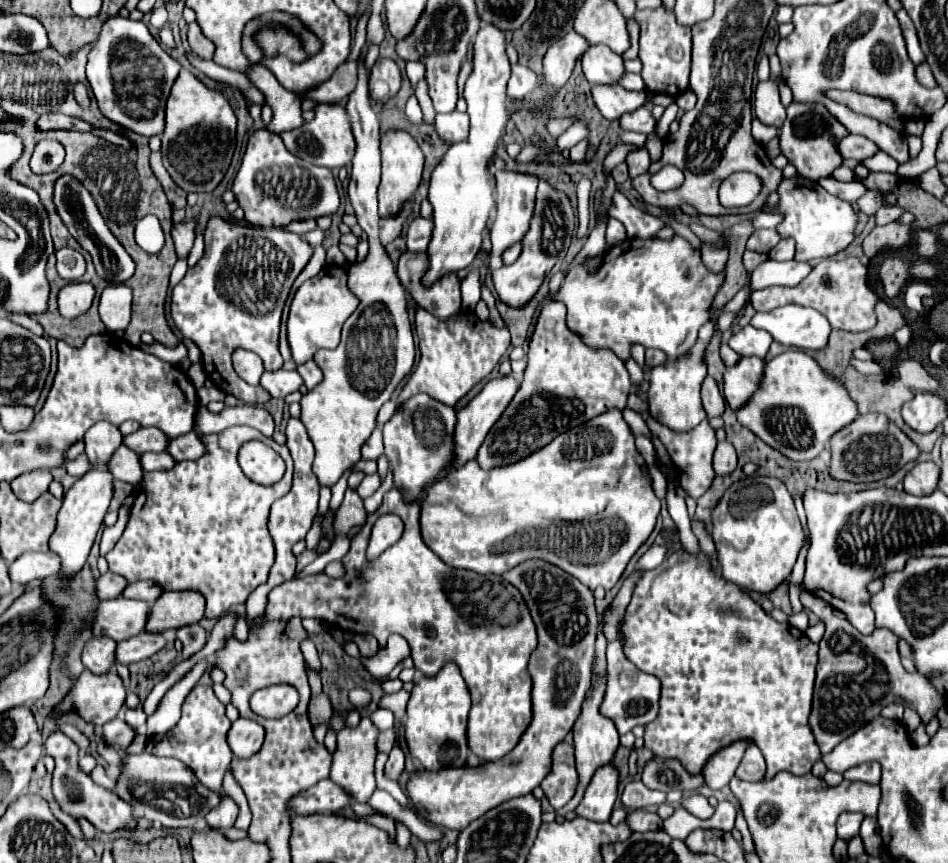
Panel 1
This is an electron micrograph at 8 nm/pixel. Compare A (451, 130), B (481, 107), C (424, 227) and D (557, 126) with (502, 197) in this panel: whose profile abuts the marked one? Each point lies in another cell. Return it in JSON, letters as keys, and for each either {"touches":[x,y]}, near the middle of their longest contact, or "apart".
{"A":"apart","B":{"touches":[494,196]},"C":"apart","D":"apart"}

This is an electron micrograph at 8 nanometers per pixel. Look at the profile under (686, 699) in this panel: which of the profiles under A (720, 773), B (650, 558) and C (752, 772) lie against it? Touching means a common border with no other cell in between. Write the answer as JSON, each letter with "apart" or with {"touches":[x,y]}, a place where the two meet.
{"A":{"touches":[722,747]},"B":{"touches":[661,563]},"C":{"touches":[762,756]}}

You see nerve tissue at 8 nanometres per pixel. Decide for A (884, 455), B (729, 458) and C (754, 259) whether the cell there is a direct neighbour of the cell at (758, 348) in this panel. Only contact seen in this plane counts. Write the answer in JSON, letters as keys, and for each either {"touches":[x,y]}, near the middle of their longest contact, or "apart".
{"A":"apart","B":"apart","C":"apart"}

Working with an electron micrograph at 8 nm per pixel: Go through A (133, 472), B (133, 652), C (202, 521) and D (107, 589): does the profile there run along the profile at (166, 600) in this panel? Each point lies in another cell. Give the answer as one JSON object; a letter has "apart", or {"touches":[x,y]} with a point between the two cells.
{"A":"apart","B":{"touches":[153,631]},"C":{"touches":[192,590]},"D":"apart"}

